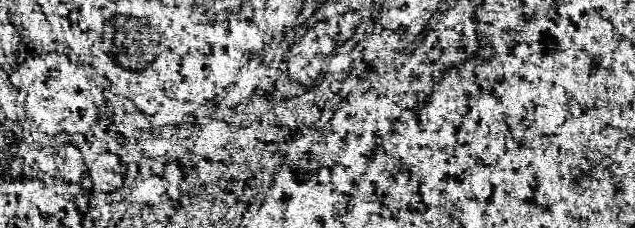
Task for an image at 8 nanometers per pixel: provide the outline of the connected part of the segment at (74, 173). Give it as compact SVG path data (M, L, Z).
M73 145L61 147L61 151L57 153L57 169L59 169L61 177L67 183L73 183L73 181L79 181L81 179L81 173L85 169L85 163L83 163L79 151Z

